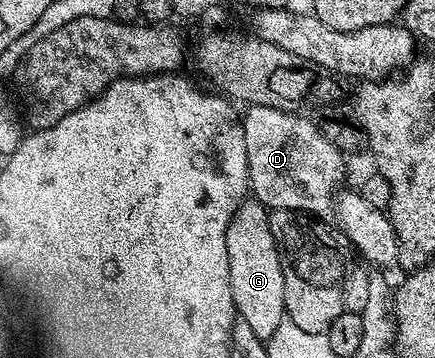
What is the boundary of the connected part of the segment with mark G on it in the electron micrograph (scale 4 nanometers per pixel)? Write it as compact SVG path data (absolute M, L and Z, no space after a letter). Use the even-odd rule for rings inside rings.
M253 197L243 199L226 227L226 244L234 310L240 316L241 322L256 333L256 337L269 341L276 329L280 329L287 313L284 301L284 269L276 237L272 237L270 211L263 203Z

